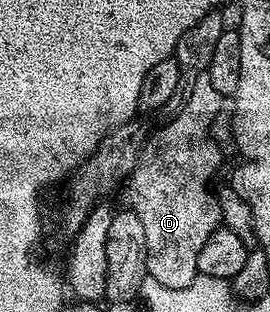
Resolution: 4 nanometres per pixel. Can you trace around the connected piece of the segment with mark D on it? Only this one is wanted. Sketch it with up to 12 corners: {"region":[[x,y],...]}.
{"region":[[205,73],[126,180],[147,278],[186,289],[221,226]]}

